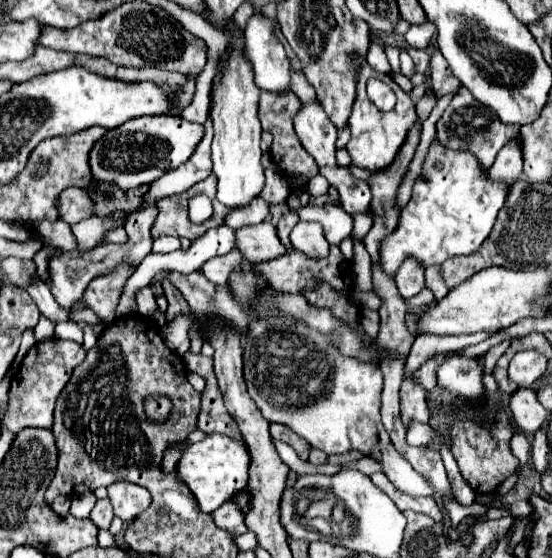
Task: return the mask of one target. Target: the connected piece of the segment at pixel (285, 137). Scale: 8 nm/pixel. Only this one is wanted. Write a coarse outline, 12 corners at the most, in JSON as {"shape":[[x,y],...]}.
{"shape":[[261,91],[259,121],[273,136],[274,163],[313,177],[317,163],[293,135],[301,101],[293,91]]}

